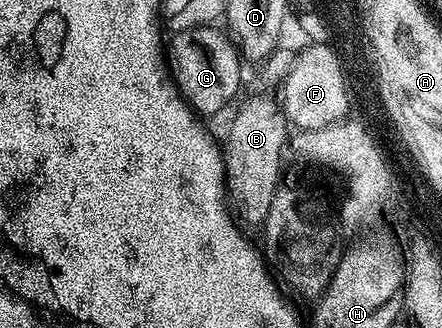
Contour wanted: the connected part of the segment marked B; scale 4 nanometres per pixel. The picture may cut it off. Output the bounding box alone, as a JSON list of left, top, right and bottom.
[221,98,289,226]

